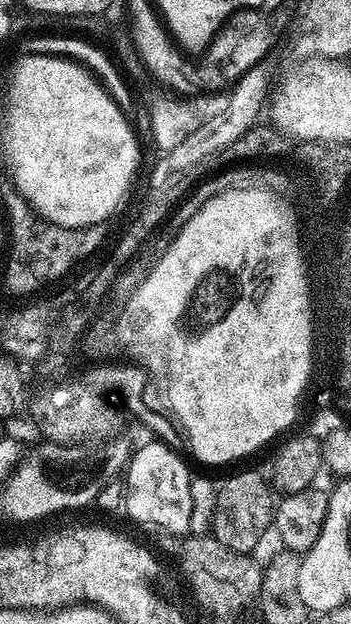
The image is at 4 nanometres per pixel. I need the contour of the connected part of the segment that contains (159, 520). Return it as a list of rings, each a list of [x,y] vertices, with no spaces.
[[[149,440],[135,449],[124,470],[124,510],[146,526],[159,526],[170,534],[186,536],[191,533],[189,521],[192,515],[190,481],[192,472],[173,446]]]

